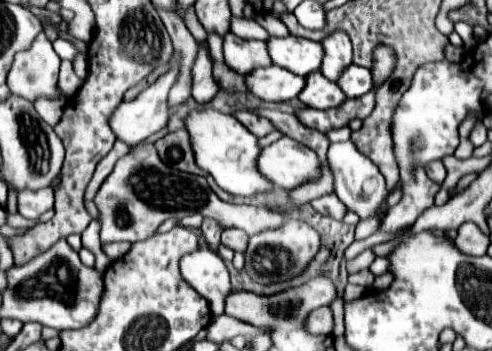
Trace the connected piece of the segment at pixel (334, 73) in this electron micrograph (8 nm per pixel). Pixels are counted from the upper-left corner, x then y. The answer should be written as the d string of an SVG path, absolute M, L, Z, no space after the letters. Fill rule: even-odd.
M335 32L327 36L321 44L325 48L325 60L321 64L321 74L327 80L337 82L343 70L351 64L351 40L349 36L345 36L345 32Z

